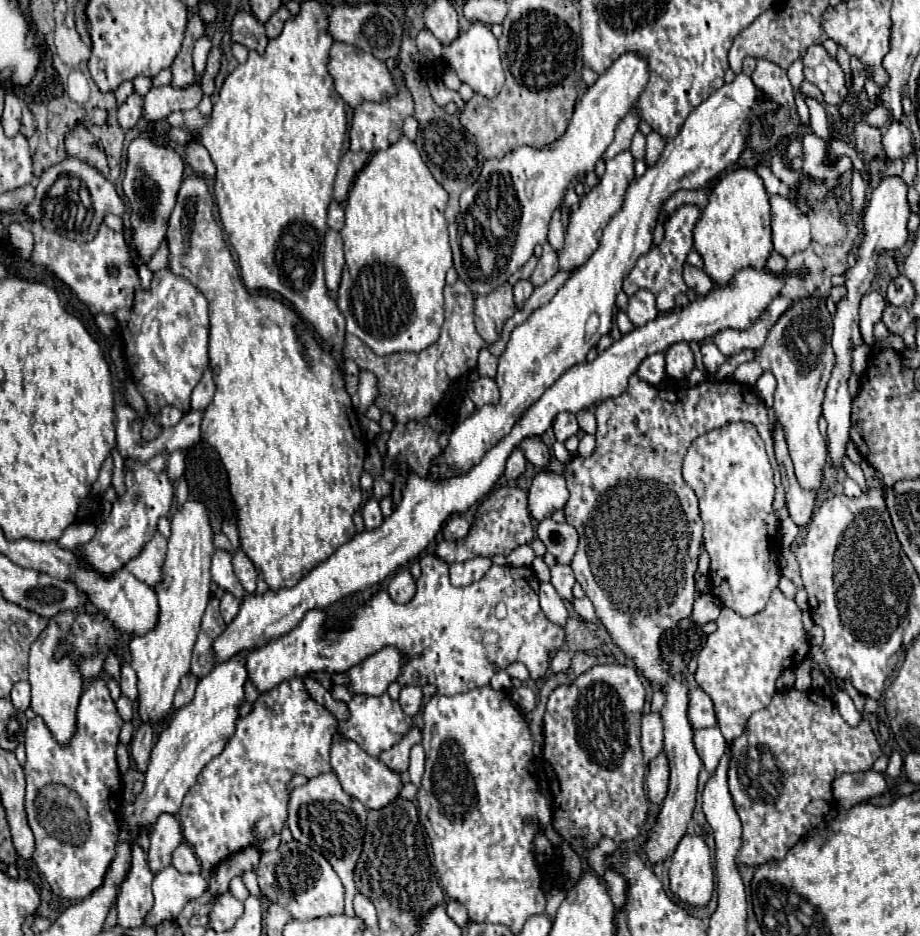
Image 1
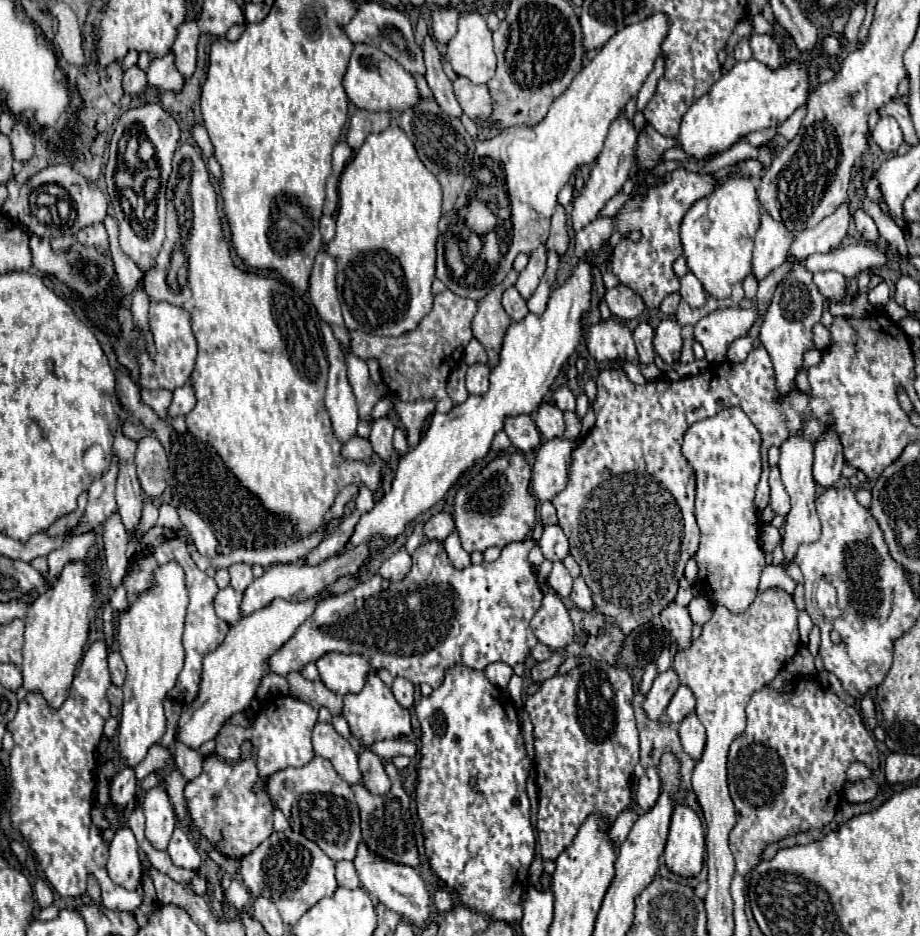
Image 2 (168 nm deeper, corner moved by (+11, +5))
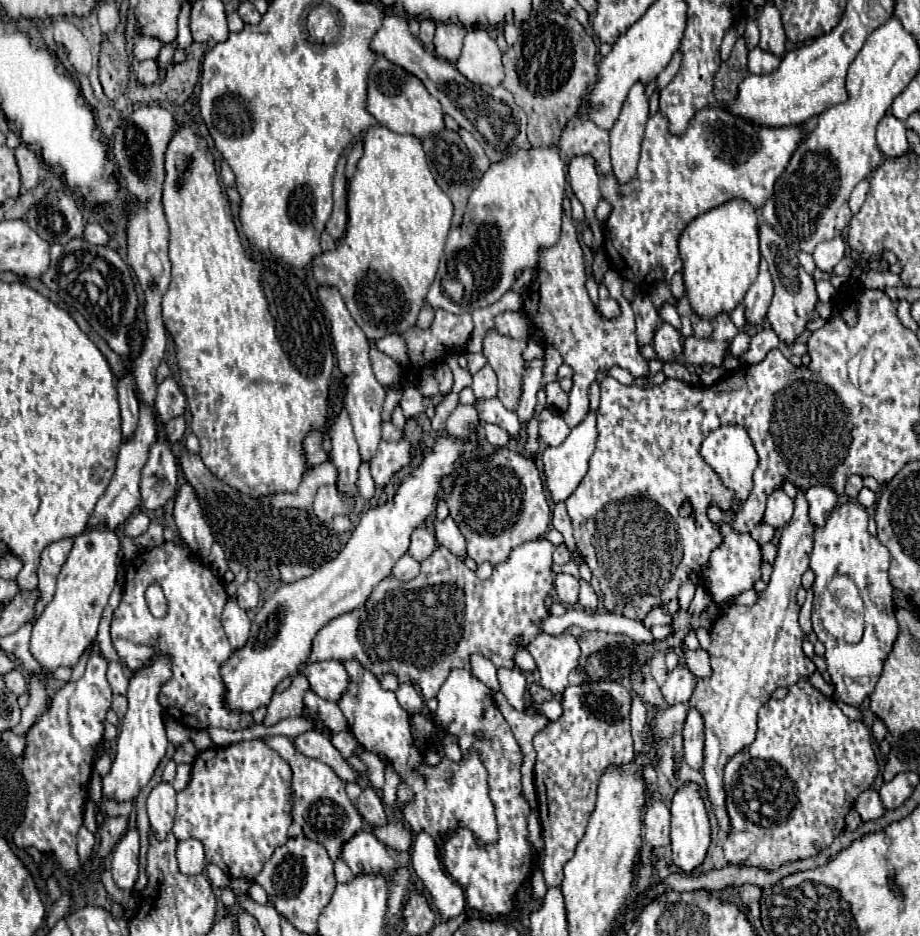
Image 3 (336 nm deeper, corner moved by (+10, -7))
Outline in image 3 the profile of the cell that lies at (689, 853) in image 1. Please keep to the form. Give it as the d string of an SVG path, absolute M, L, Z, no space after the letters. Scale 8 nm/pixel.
M695 782L683 784L673 800L671 800L671 858L673 862L683 870L683 872L693 872L701 862L705 860L709 842L711 842L711 826L709 826L709 816L705 810L705 802L699 794L699 786Z

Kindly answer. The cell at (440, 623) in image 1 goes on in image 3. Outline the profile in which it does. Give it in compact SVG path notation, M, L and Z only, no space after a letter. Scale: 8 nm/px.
M547 538L525 542L523 546L513 550L507 562L497 564L487 580L479 580L475 572L469 570L457 556L453 556L445 546L439 546L427 560L421 562L421 574L411 582L401 582L391 576L383 578L375 586L365 608L359 612L359 620L357 610L353 610L331 620L323 630L319 630L309 660L345 662L349 658L357 658L361 666L373 670L377 678L383 678L389 670L393 670L401 678L401 682L417 684L425 700L437 696L449 670L469 670L469 654L473 652L485 654L497 668L513 668L513 654L521 646L511 646L511 640L523 634L525 642L529 642L529 638L541 634L537 622L549 616L545 608L545 598L553 590L553 550L555 544L551 544Z

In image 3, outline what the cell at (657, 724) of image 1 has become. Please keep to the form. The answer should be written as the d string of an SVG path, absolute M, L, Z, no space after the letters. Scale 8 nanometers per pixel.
M677 666L669 674L669 678L661 686L661 690L663 690L663 696L665 696L667 704L673 706L677 702L687 704L689 698L693 696L695 686L697 686L697 676L687 666Z

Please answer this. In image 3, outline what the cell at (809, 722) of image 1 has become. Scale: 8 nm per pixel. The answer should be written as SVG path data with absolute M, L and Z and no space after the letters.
M807 676L801 678L789 688L785 700L771 698L761 706L755 742L731 756L725 766L725 806L731 822L731 832L723 840L727 862L777 870L781 864L819 854L845 828L845 816L857 796L873 784L877 774L879 768L865 724L849 720L833 700L809 684Z

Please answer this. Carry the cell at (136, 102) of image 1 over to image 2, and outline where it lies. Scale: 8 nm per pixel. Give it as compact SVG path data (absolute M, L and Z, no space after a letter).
M132 66L130 70L124 72L122 88L124 88L126 98L134 98L136 94L140 94L146 88L146 74L138 66Z

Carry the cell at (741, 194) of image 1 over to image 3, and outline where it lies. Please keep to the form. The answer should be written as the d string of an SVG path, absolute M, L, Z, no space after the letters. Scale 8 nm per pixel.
M735 198L697 216L683 230L679 250L683 260L685 292L699 318L713 320L717 314L729 314L739 302L743 302L745 292L757 278L761 262L757 226L757 212L749 206L749 202Z

